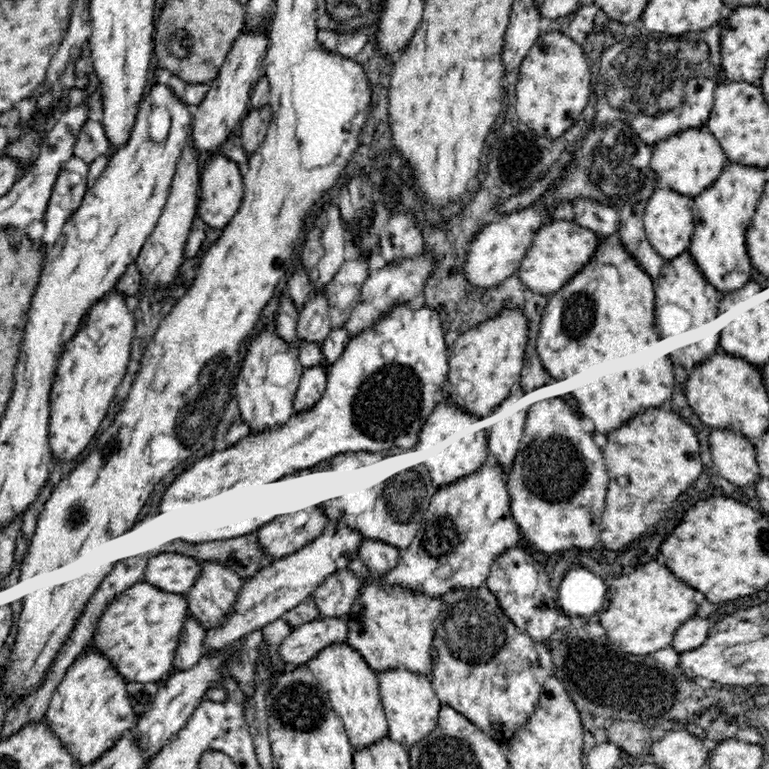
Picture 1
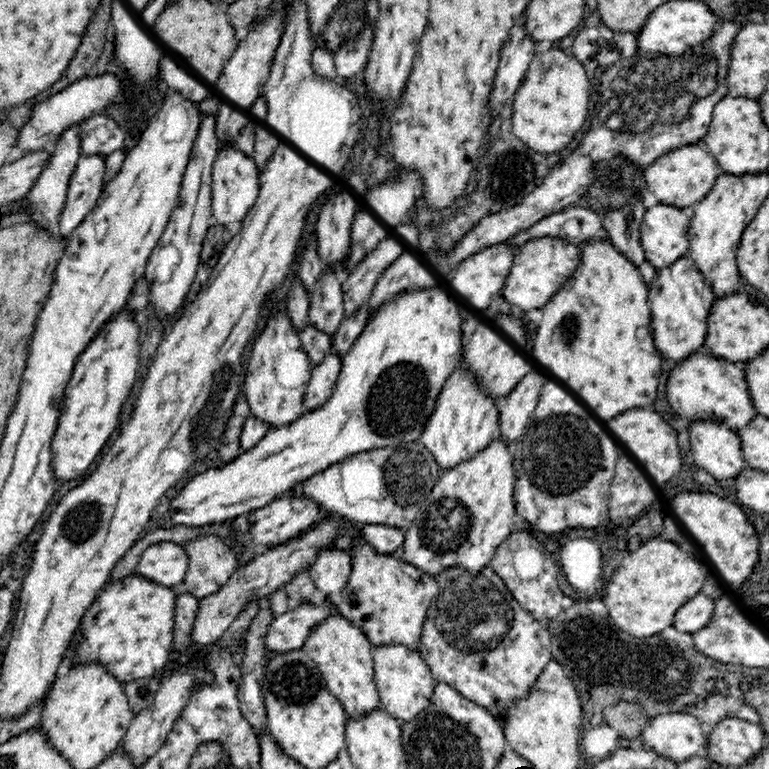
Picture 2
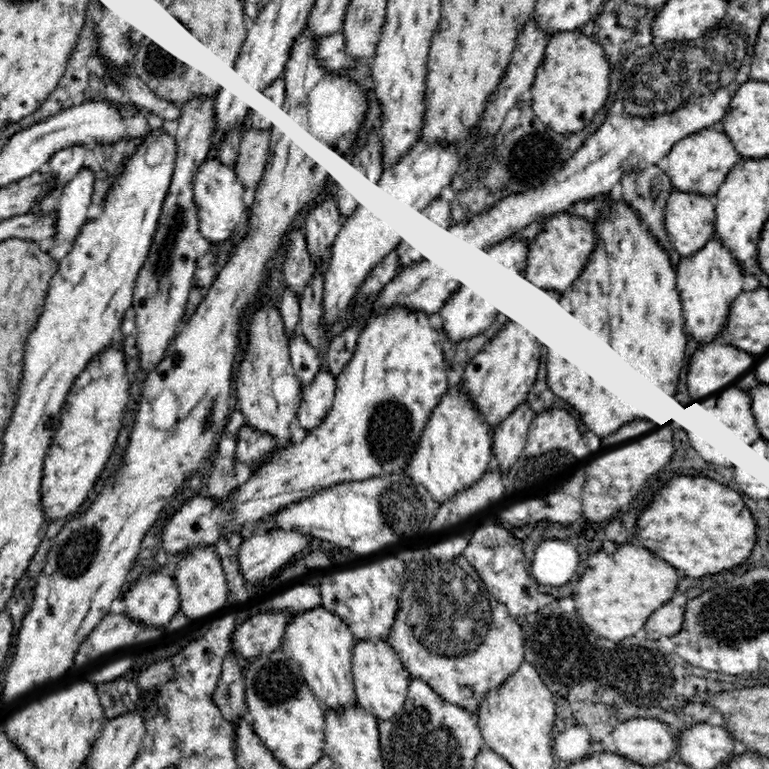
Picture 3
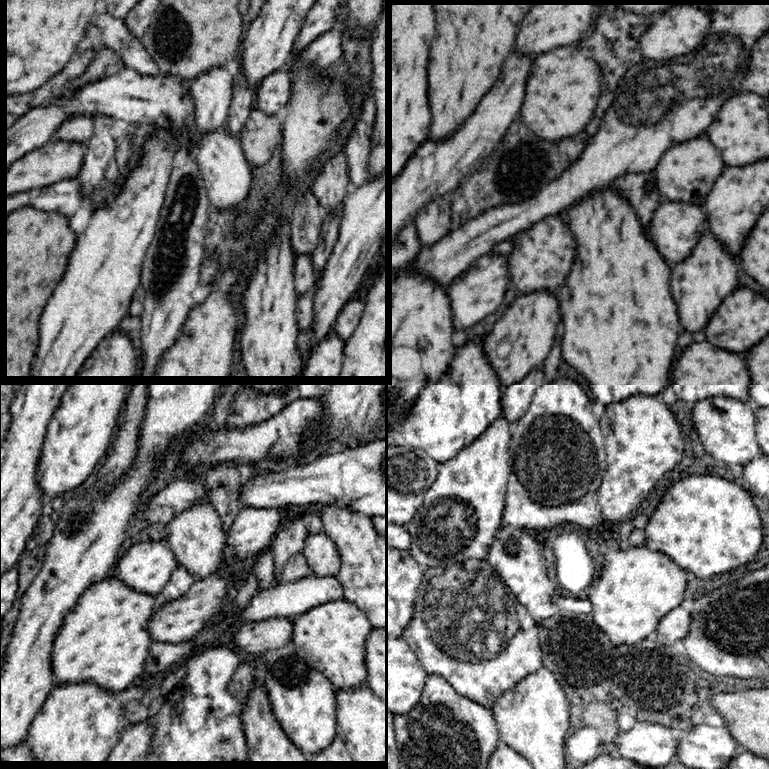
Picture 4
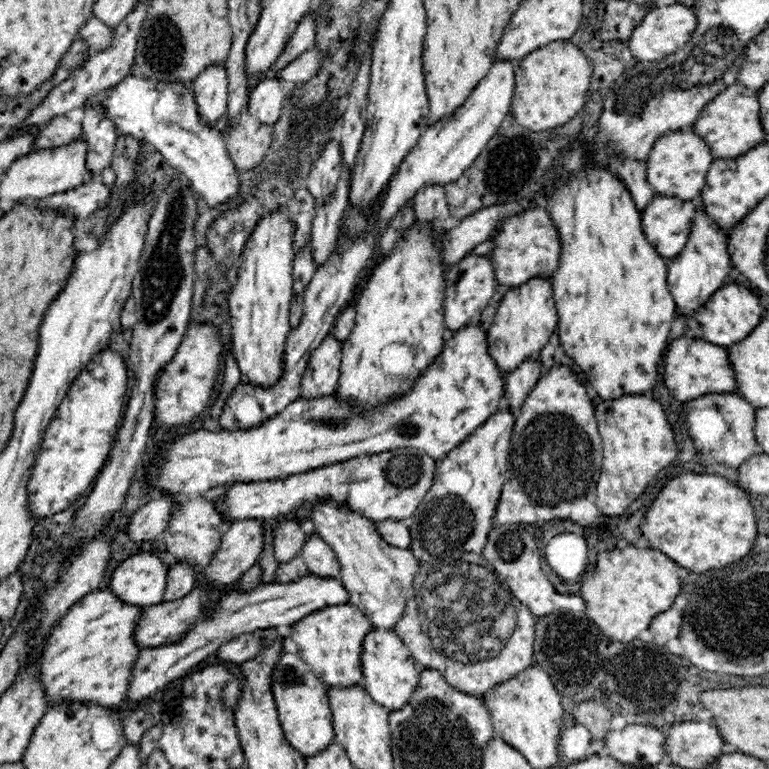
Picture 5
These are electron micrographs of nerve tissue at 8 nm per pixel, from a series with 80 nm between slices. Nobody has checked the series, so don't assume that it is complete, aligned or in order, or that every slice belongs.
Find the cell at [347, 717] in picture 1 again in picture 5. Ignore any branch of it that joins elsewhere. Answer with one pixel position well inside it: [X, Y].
[330, 642]

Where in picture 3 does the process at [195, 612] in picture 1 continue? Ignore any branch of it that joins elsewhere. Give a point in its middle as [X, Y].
[203, 586]

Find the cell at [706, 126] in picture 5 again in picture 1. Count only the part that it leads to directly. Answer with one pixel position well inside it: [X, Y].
[746, 128]

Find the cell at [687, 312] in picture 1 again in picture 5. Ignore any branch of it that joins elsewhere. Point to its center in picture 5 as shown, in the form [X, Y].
[704, 266]

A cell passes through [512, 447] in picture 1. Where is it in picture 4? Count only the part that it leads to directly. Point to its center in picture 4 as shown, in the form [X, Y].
[517, 396]

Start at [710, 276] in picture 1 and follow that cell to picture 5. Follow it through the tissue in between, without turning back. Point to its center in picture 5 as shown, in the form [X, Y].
[733, 187]

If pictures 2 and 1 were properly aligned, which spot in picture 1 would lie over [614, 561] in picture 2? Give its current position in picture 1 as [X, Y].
[609, 579]

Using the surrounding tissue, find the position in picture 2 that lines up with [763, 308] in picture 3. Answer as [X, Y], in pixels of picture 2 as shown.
[738, 314]

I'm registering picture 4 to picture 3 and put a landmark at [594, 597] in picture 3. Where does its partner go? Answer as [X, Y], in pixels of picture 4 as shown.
[612, 603]

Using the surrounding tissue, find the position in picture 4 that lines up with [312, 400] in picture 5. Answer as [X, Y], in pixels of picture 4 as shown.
[313, 392]

